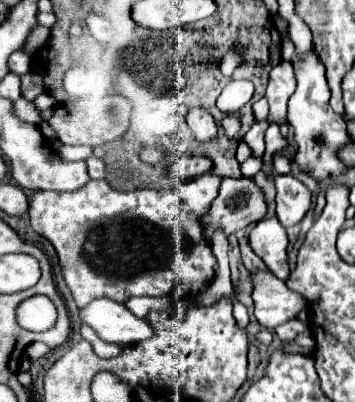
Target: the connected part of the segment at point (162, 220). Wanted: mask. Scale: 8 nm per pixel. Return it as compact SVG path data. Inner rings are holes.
M202 174L186 184L170 190L114 190L106 180L90 180L74 192L36 192L30 202L30 226L48 238L60 258L62 276L74 296L78 308L88 306L96 298L110 298L120 304L134 296L170 296L176 284L184 284L190 294L202 292L210 286L216 274L216 256L210 242L204 238L202 218L208 214L212 200L218 196L222 178L216 174Z

